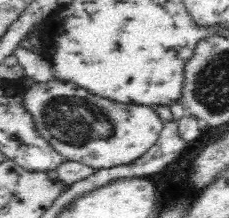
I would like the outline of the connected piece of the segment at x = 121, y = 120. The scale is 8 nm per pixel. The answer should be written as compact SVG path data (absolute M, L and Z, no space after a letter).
M57 79L35 82L26 88L22 108L31 116L37 133L65 160L79 161L96 170L141 157L159 139L165 125L153 108L118 104Z

